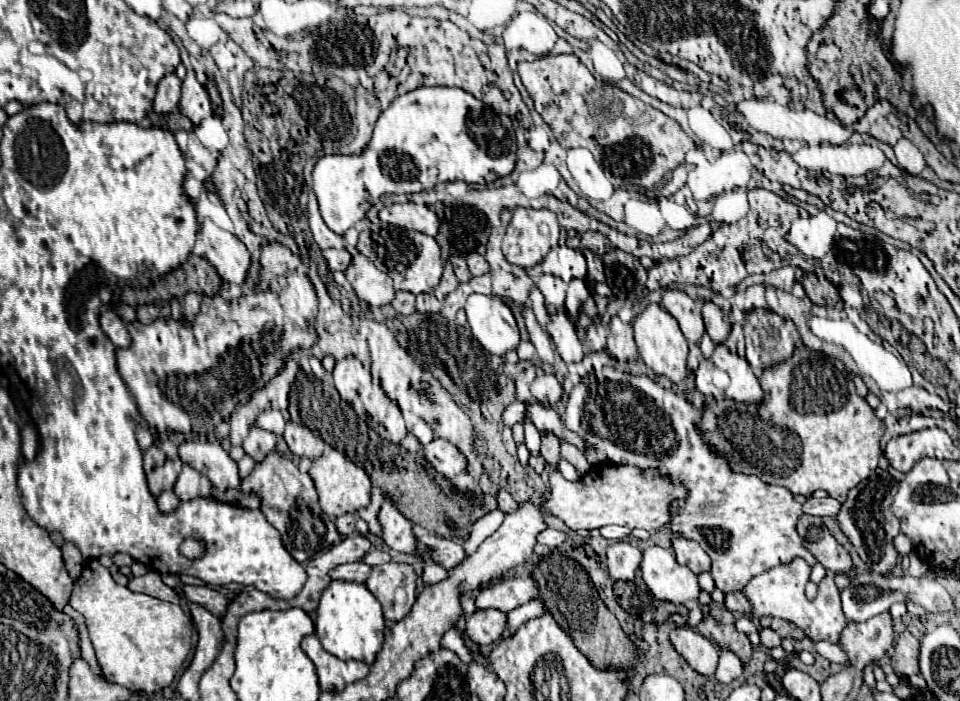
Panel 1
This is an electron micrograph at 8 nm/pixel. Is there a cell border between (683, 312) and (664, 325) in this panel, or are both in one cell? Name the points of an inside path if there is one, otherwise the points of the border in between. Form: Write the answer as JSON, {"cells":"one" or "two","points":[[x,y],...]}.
{"cells":"two","points":[[661,304],[662,308],[665,308],[666,312],[669,312],[670,316],[677,320],[678,328],[681,328],[684,336]]}

